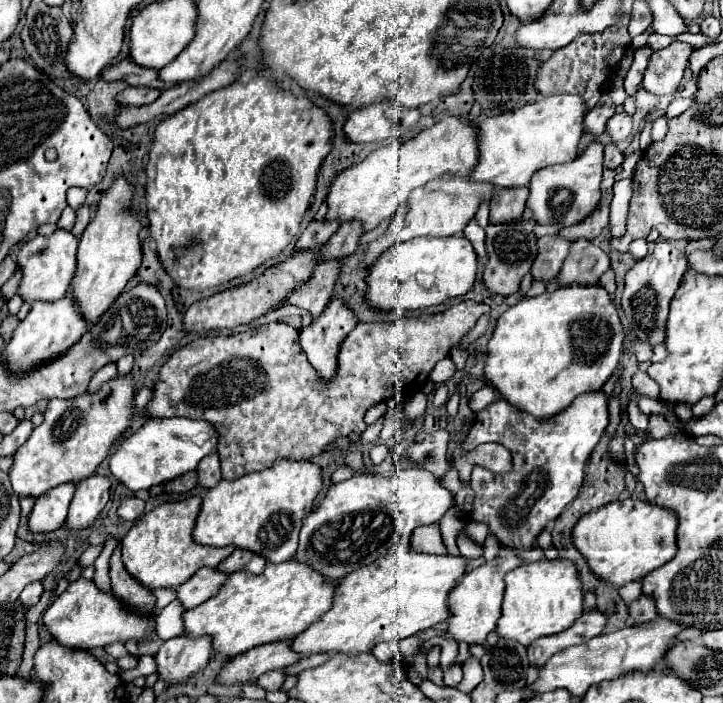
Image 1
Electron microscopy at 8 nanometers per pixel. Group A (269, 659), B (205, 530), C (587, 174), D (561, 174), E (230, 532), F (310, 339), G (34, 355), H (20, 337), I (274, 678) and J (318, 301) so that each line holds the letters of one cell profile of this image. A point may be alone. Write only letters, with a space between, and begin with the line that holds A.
A
B E
C D
F
G H
I
J

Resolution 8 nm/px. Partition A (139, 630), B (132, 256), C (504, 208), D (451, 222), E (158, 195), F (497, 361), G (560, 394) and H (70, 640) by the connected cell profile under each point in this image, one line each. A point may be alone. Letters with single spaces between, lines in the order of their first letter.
A H
B
C
D
E
F G

